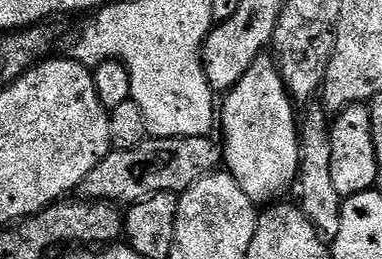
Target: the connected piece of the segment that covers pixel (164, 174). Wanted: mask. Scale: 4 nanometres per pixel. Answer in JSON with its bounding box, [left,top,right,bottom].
[81,137,221,203]

